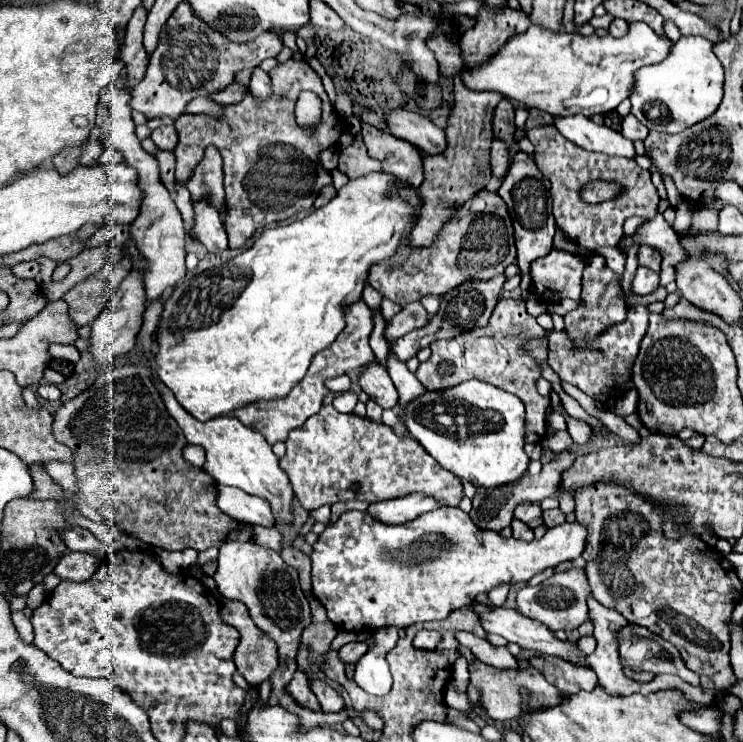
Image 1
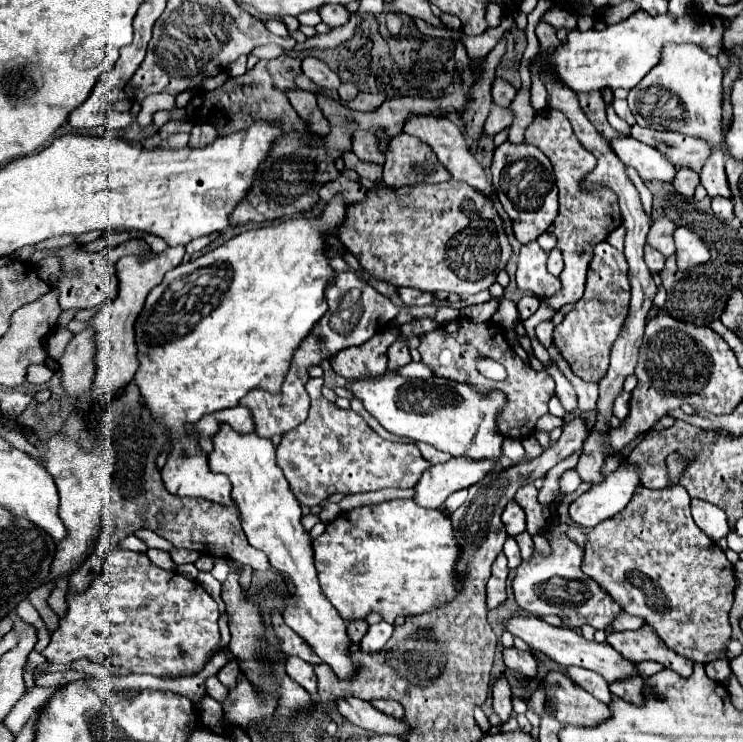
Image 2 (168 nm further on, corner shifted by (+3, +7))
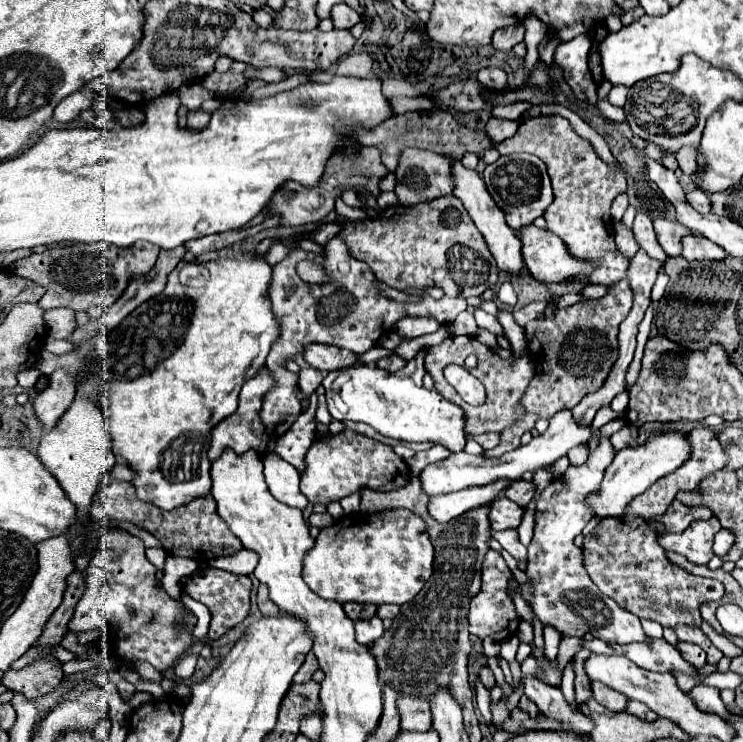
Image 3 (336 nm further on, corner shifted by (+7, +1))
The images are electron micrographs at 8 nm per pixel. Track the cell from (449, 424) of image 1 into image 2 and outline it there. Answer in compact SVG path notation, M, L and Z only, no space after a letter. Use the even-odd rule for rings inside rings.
M389 373L389 375L381 375L381 377L363 377L363 379L353 379L345 383L345 389L349 389L353 393L353 397L357 397L365 411L371 413L381 425L383 429L387 429L389 433L397 435L397 437L409 437L413 441L421 441L421 443L429 443L433 447L437 447L439 451L445 451L449 455L467 455L473 459L493 459L501 455L501 443L503 443L503 435L497 433L497 409L501 409L501 405L505 405L505 395L501 393L491 393L489 397L481 397L479 393L475 393L473 389L469 389L469 385L461 385L457 381L445 381L439 377L431 377L431 379L405 379L397 373Z

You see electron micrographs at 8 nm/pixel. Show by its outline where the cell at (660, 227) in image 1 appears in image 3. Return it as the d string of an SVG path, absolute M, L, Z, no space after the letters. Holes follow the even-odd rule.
M685 235L681 239L683 257L687 261L721 261L727 257L727 251L703 235Z

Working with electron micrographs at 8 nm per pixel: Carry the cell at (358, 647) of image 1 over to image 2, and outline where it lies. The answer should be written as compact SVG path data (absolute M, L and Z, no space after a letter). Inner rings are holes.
M355 619L355 621L349 621L349 627L347 627L347 633L349 637L353 639L353 643L359 643L363 639L363 635L367 633L367 627L369 623L365 619Z

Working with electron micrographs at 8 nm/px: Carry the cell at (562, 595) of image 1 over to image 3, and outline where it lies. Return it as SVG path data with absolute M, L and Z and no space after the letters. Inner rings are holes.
M601 437L601 443L597 449L589 451L589 461L581 467L573 467L569 465L569 469L565 471L563 477L555 479L539 497L537 507L535 507L535 535L531 545L527 547L527 569L525 575L529 577L529 583L519 585L519 593L525 599L525 603L531 607L531 611L539 617L539 621L543 625L553 625L561 635L577 635L583 637L585 633L595 635L597 639L603 639L607 643L631 643L631 641L645 641L649 643L649 637L643 633L639 617L625 611L623 607L619 607L613 599L609 599L607 595L603 595L597 585L585 575L585 569L581 565L581 549L575 547L573 539L577 535L581 535L583 527L587 525L587 521L591 521L591 511L585 507L585 497L593 491L599 489L601 479L605 469L609 467L609 463L613 461L613 455L617 451L613 449L609 437Z

